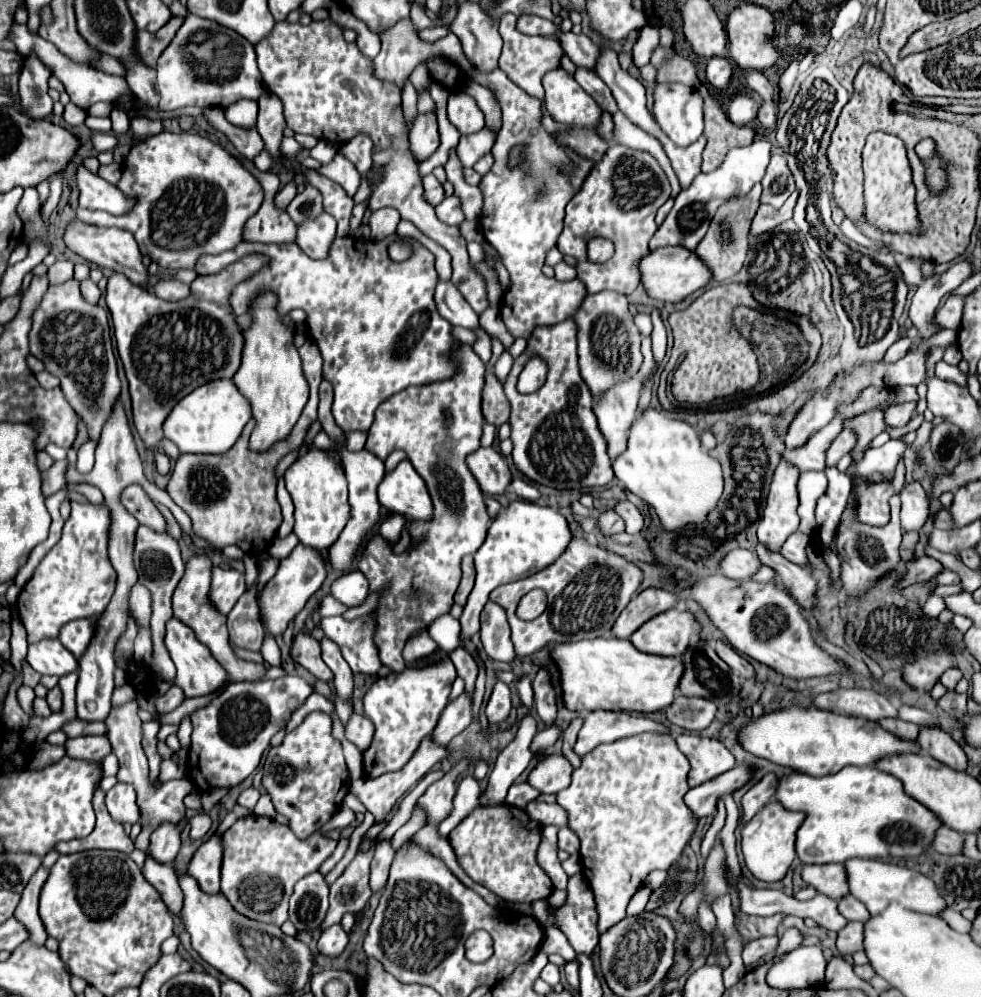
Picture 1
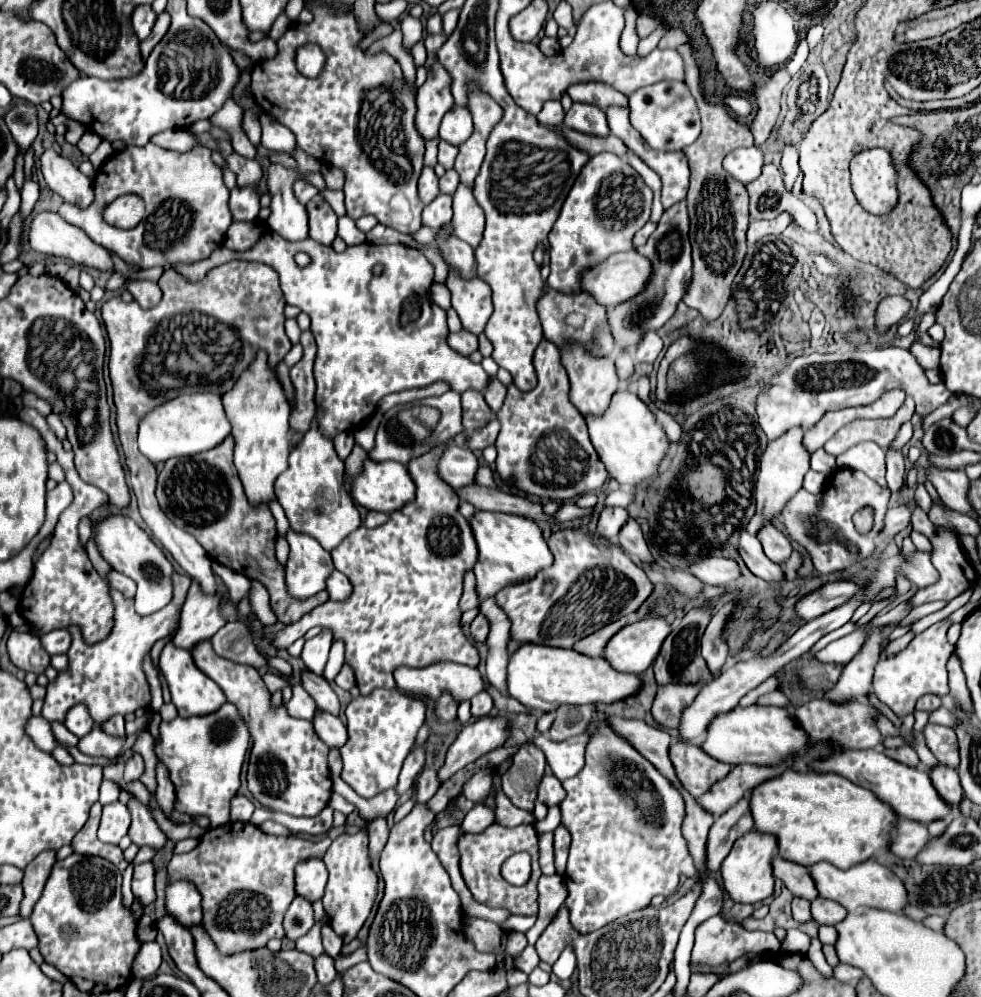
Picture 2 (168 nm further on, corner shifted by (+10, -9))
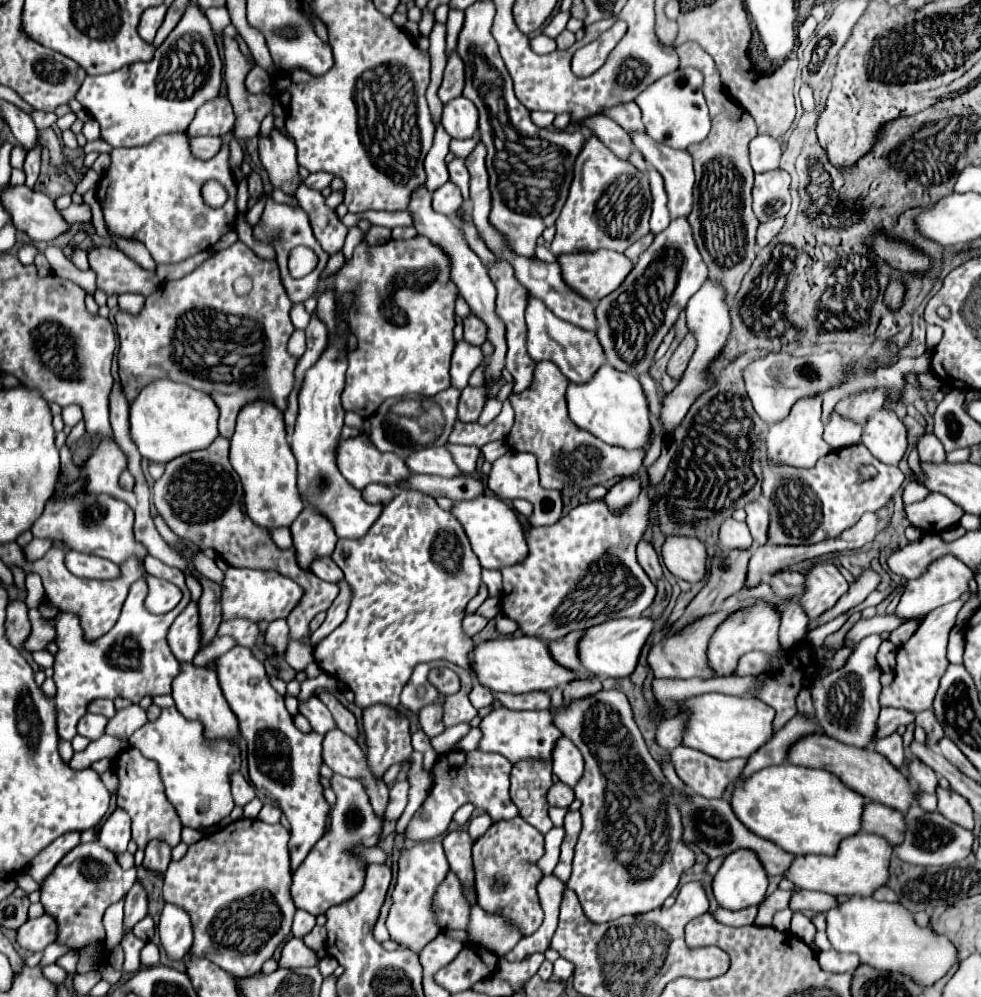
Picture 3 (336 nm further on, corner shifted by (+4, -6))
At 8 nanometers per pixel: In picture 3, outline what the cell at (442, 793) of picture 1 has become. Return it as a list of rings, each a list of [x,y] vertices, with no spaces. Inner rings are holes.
[[[497,707],[487,717],[483,717],[479,727],[483,731],[479,749],[495,751],[513,765],[517,761],[551,761],[555,743],[563,737],[563,733],[553,723],[551,711],[509,711],[505,707]]]

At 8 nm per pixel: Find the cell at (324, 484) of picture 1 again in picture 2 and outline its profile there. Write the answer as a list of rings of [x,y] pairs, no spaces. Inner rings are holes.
[[[317,420],[313,422],[311,430],[305,432],[301,444],[297,448],[291,448],[289,468],[275,480],[275,496],[277,496],[279,504],[283,506],[283,510],[287,514],[287,520],[291,524],[291,530],[295,530],[299,534],[313,536],[329,552],[333,548],[337,548],[353,530],[357,530],[361,526],[359,512],[357,512],[351,496],[343,490],[343,460],[339,460],[339,456],[335,454],[333,442],[329,438],[323,438],[319,434]]]

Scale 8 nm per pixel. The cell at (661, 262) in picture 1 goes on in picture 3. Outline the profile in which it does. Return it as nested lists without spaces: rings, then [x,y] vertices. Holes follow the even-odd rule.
[[[593,251],[593,253],[569,253],[569,255],[559,255],[557,257],[561,265],[561,277],[563,281],[581,297],[585,297],[591,303],[597,303],[611,291],[615,291],[625,275],[631,271],[633,261],[625,259],[623,253],[617,251]]]

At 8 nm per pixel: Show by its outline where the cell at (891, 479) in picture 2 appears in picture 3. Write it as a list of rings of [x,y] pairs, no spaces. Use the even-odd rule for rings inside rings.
[[[883,407],[865,421],[863,443],[883,463],[899,465],[907,451],[905,425],[891,409]]]

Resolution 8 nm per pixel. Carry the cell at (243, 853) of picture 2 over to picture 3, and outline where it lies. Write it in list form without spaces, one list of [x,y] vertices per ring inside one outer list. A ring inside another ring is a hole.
[[[239,819],[189,845],[189,851],[181,861],[169,863],[169,871],[163,879],[163,899],[165,903],[173,903],[189,913],[195,937],[189,949],[193,957],[205,957],[233,977],[255,975],[261,965],[271,959],[277,945],[291,933],[289,927],[295,913],[289,895],[291,869],[287,843],[289,831],[281,823],[269,825],[259,819]]]

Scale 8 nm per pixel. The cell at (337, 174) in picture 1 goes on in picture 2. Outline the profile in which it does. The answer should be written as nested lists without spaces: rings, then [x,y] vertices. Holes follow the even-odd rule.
[[[323,188],[323,190],[319,190],[319,194],[331,204],[331,208],[335,210],[337,216],[343,216],[343,214],[345,214],[345,202],[343,202],[343,192],[341,192],[341,190]]]

